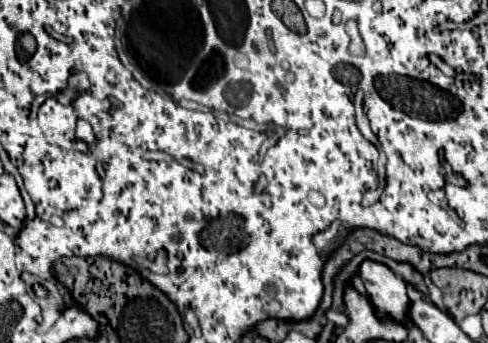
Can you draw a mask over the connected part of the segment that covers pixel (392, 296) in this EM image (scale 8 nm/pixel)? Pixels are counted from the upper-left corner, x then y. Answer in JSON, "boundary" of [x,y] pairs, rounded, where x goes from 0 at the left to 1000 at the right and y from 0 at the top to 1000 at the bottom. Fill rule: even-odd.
{"boundary":[[[748,755],[736,773],[736,802],[744,813],[744,831],[752,843],[752,860],[760,883],[773,895],[773,913],[781,924],[805,924],[818,942],[838,942],[834,901],[838,901],[838,866],[830,843],[830,819],[814,813],[805,790],[785,767],[764,767]]]}

